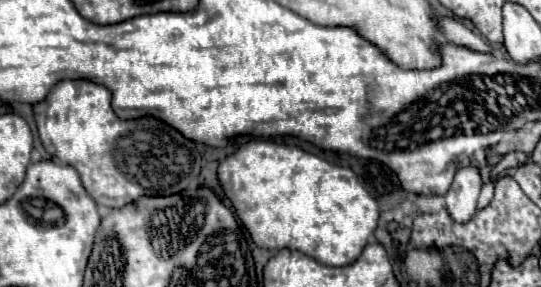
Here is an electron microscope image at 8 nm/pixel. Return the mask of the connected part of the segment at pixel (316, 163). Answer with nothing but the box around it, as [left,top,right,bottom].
[218,140,378,266]

